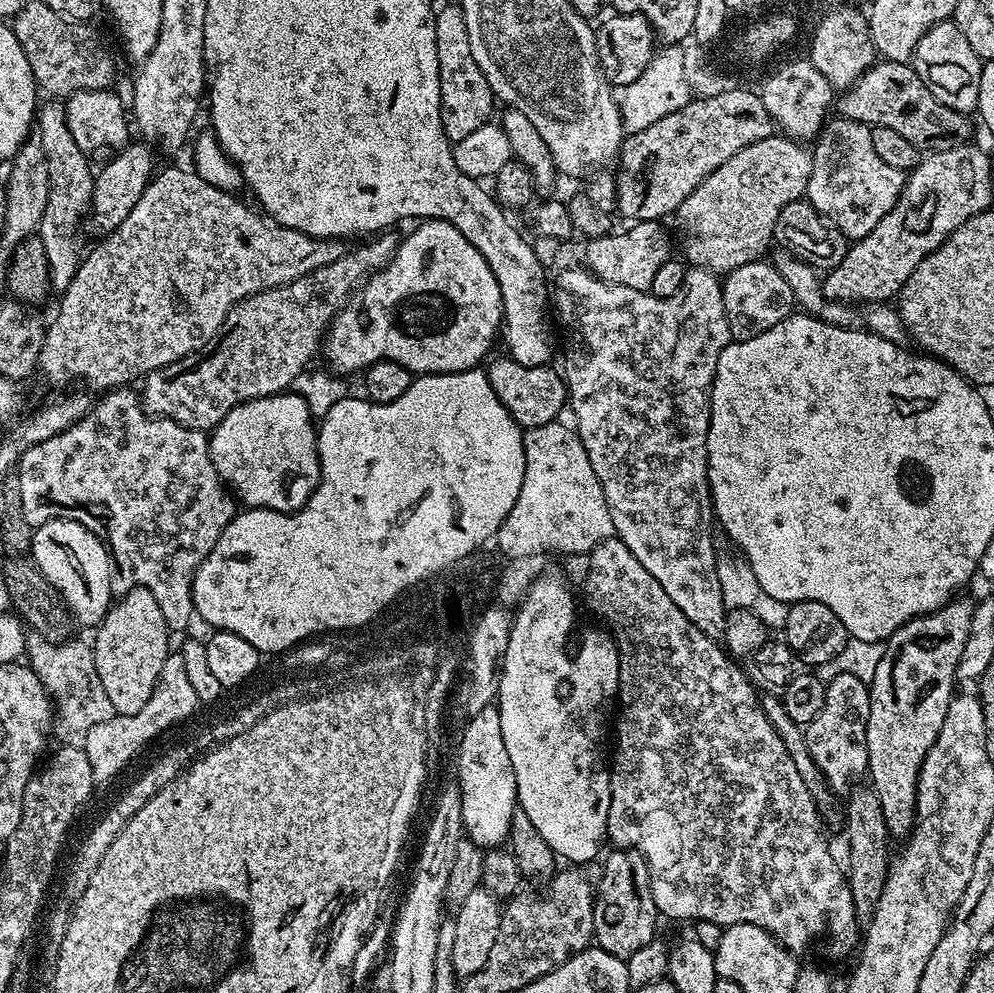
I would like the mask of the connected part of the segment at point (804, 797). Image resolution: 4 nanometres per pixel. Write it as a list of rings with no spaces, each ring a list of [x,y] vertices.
[[[604,540],[590,553],[590,572],[582,585],[582,591],[588,595],[588,604],[596,616],[601,616],[608,625],[607,631],[615,640],[620,651],[620,690],[618,693],[618,715],[614,720],[614,744],[616,753],[610,756],[612,785],[610,786],[610,814],[608,815],[609,841],[613,840],[620,850],[631,850],[641,856],[648,867],[648,880],[652,884],[652,897],[656,903],[656,911],[661,917],[669,916],[672,920],[709,920],[722,926],[729,924],[753,924],[766,930],[778,944],[793,954],[800,951],[825,928],[828,931],[828,944],[832,952],[840,956],[857,947],[858,921],[852,895],[847,883],[842,882],[842,868],[836,865],[834,857],[828,853],[828,844],[820,833],[821,815],[812,795],[802,782],[802,774],[794,766],[782,738],[774,730],[774,726],[766,718],[764,705],[757,689],[745,676],[743,667],[732,656],[726,654],[717,641],[711,640],[670,598],[666,590],[654,582],[654,578],[630,554],[630,550],[621,540]]]

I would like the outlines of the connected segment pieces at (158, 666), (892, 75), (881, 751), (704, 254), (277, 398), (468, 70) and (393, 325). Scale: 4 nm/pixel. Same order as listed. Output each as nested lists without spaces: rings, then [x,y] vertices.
[[[132,586],[129,589],[121,600],[119,597],[108,609],[108,613],[95,629],[96,644],[91,645],[94,666],[98,670],[98,678],[102,678],[102,690],[106,690],[112,711],[117,716],[138,714],[138,710],[142,710],[142,706],[150,702],[150,694],[154,694],[154,686],[162,674],[162,662],[166,662],[170,654],[170,633],[166,626],[166,618],[162,618],[162,609],[158,607],[154,594],[150,594],[150,590],[145,588]]]
[[[881,59],[872,67],[867,68],[849,88],[845,88],[839,93],[834,108],[835,111],[840,111],[837,113],[843,119],[852,120],[856,124],[867,124],[872,128],[890,126],[890,130],[902,134],[902,138],[906,138],[912,145],[918,146],[921,153],[924,154],[950,150],[959,144],[967,144],[973,139],[972,124],[968,121],[971,119],[965,113],[938,102],[938,98],[934,98],[934,94],[930,94],[926,82],[922,82],[922,78],[918,78],[911,63],[899,64],[893,60]]]
[[[964,594],[943,604],[938,610],[928,612],[925,616],[916,616],[908,620],[884,644],[882,662],[878,662],[878,670],[872,683],[868,685],[870,694],[870,718],[866,722],[866,750],[868,751],[867,779],[876,793],[882,818],[886,818],[889,837],[907,838],[916,823],[916,783],[922,762],[934,746],[934,738],[938,738],[938,730],[942,730],[942,722],[946,719],[946,710],[950,710],[950,702],[954,695],[952,687],[958,684],[956,667],[962,658],[962,649],[966,646],[966,634],[970,634],[970,618],[974,614],[976,604],[968,601]]]
[[[783,134],[762,138],[762,142],[746,146],[746,150],[738,150],[734,158],[726,158],[726,162],[711,172],[675,210],[678,238],[676,232],[675,235],[682,250],[681,257],[689,265],[708,268],[717,274],[727,274],[738,270],[738,266],[757,263],[763,257],[760,255],[767,250],[768,243],[773,243],[772,231],[778,222],[778,214],[782,214],[782,206],[791,200],[801,199],[807,193],[811,169],[811,151],[803,143],[790,140]]]
[[[285,390],[274,396],[263,396],[234,406],[234,410],[230,410],[230,414],[226,414],[226,418],[222,418],[222,422],[218,422],[218,426],[211,429],[208,457],[214,462],[221,481],[237,497],[240,495],[248,508],[297,512],[310,498],[320,481],[320,454],[316,451],[317,435],[314,417],[306,401],[298,393]]]
[[[452,2],[445,8],[435,9],[434,42],[438,46],[438,78],[440,79],[440,113],[442,130],[449,142],[469,137],[474,130],[493,119],[494,97],[486,74],[478,70],[474,53],[470,50],[470,34],[466,30],[466,18],[459,3]]]
[[[435,218],[425,219],[423,222],[417,223],[412,233],[401,239],[400,244],[396,247],[396,253],[392,256],[392,260],[387,266],[379,270],[373,271],[353,291],[348,297],[343,308],[336,313],[331,324],[328,325],[327,333],[322,341],[323,355],[328,355],[327,367],[333,373],[345,374],[344,372],[363,373],[365,368],[369,368],[374,362],[379,360],[393,360],[398,362],[398,366],[406,366],[406,370],[410,370],[413,374],[439,374],[441,372],[465,372],[467,368],[475,368],[481,362],[480,359],[488,352],[488,347],[495,340],[498,340],[498,333],[502,328],[504,319],[504,307],[502,306],[502,294],[498,290],[498,278],[494,278],[494,270],[490,270],[490,266],[486,262],[486,258],[482,258],[482,254],[478,254],[478,250],[471,242],[468,241],[458,229],[450,222],[438,220]]]

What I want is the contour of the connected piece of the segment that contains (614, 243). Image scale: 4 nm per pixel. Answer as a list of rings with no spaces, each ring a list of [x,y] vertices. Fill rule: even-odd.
[[[639,220],[624,232],[610,232],[604,236],[591,238],[584,245],[585,267],[601,280],[609,284],[624,285],[639,292],[649,291],[657,271],[672,258],[670,252],[671,235],[667,234],[663,223],[657,220]]]

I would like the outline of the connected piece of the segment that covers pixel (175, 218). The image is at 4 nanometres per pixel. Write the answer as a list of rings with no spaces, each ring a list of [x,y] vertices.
[[[164,168],[160,172],[159,169],[149,180],[142,198],[138,198],[134,210],[126,214],[126,222],[122,222],[107,233],[101,239],[104,241],[92,253],[89,251],[83,257],[73,280],[59,297],[60,309],[57,310],[52,325],[51,322],[47,325],[44,334],[44,345],[38,363],[39,375],[44,375],[52,384],[64,384],[60,386],[71,385],[68,384],[71,380],[81,380],[85,384],[81,385],[88,390],[93,390],[92,388],[111,390],[131,385],[133,383],[131,380],[139,381],[149,372],[164,368],[168,364],[179,365],[193,354],[207,349],[215,341],[226,314],[241,300],[264,292],[267,288],[281,288],[283,284],[294,282],[299,276],[310,274],[330,262],[338,262],[338,258],[349,255],[350,248],[344,240],[318,240],[314,236],[307,236],[298,230],[277,224],[261,215],[255,207],[247,208],[242,201],[235,200],[232,195],[231,191],[210,186],[210,182],[206,182],[194,170],[188,169],[187,172],[184,168]]]

